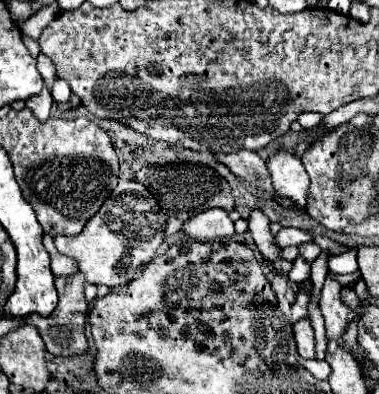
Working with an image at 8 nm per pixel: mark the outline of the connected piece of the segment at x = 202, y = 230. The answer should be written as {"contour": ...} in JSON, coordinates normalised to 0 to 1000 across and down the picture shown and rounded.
{"contour":[[[591,530],[533,536],[480,566],[480,591],[507,612],[565,612],[617,596],[617,566]]]}

